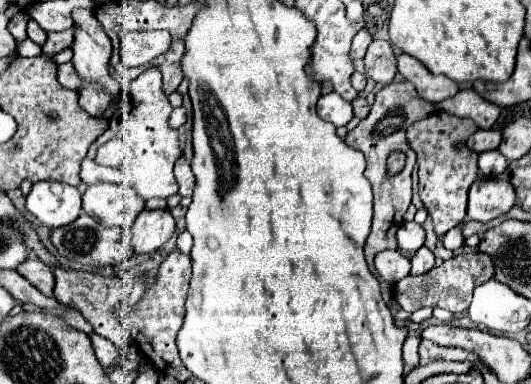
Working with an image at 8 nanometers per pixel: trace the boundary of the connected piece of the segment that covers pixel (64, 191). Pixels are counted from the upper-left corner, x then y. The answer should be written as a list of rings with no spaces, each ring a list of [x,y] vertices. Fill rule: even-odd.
[[[39,181],[27,195],[27,211],[49,229],[65,227],[81,215],[81,193],[67,183]]]

